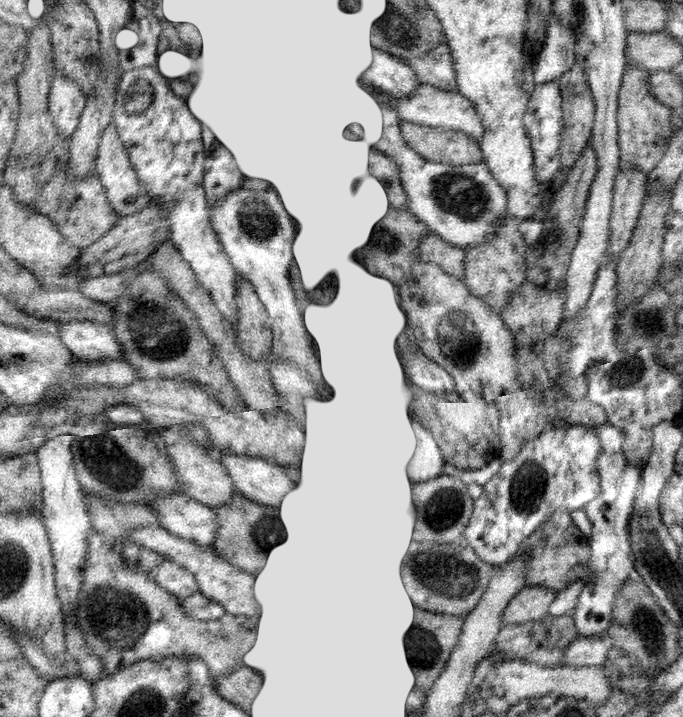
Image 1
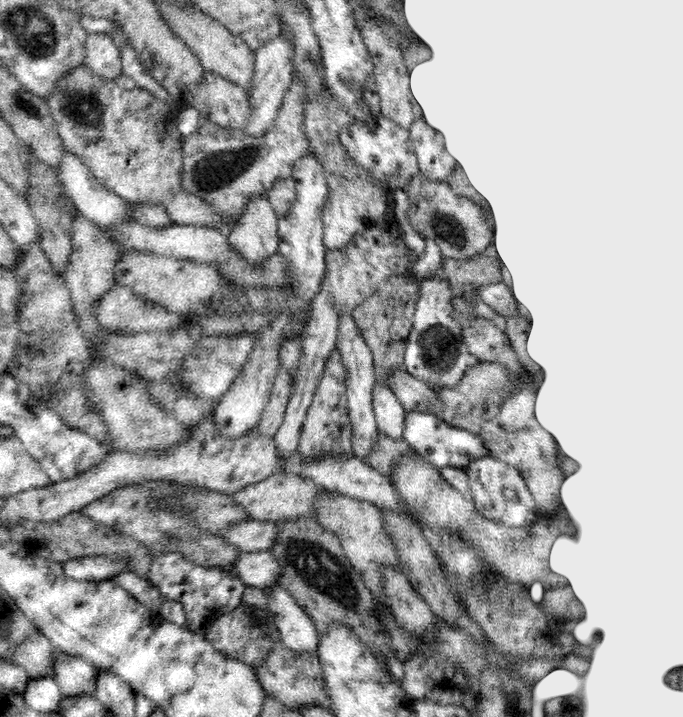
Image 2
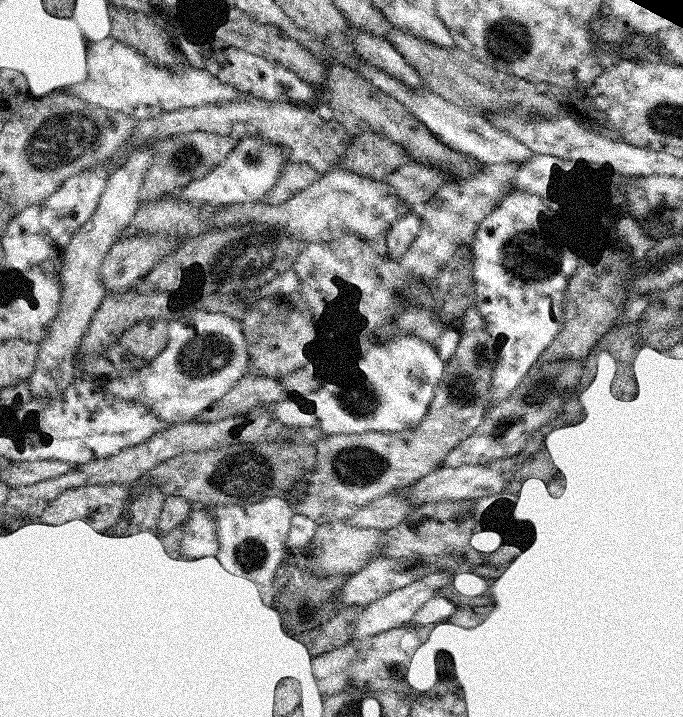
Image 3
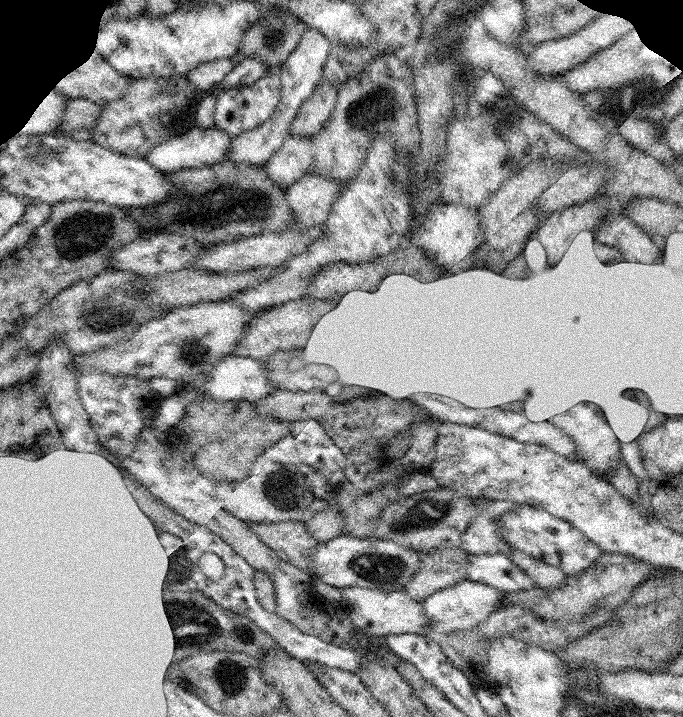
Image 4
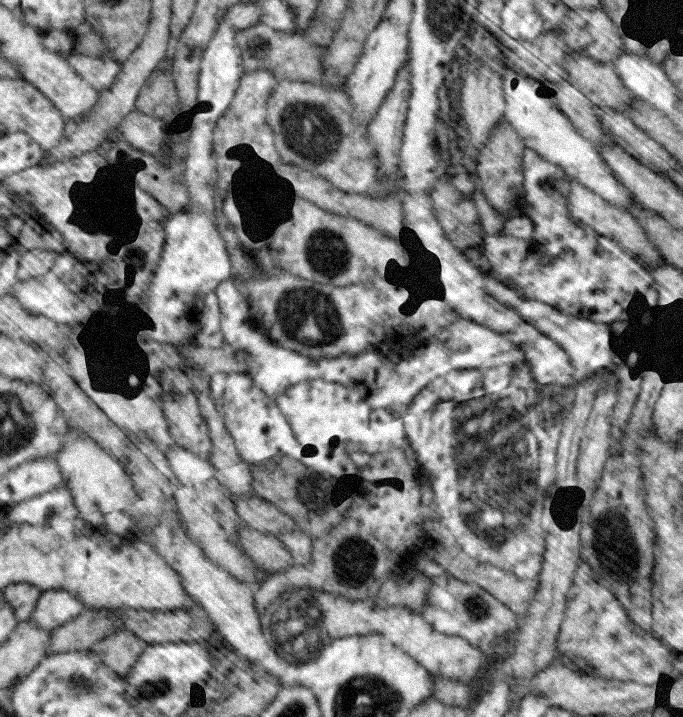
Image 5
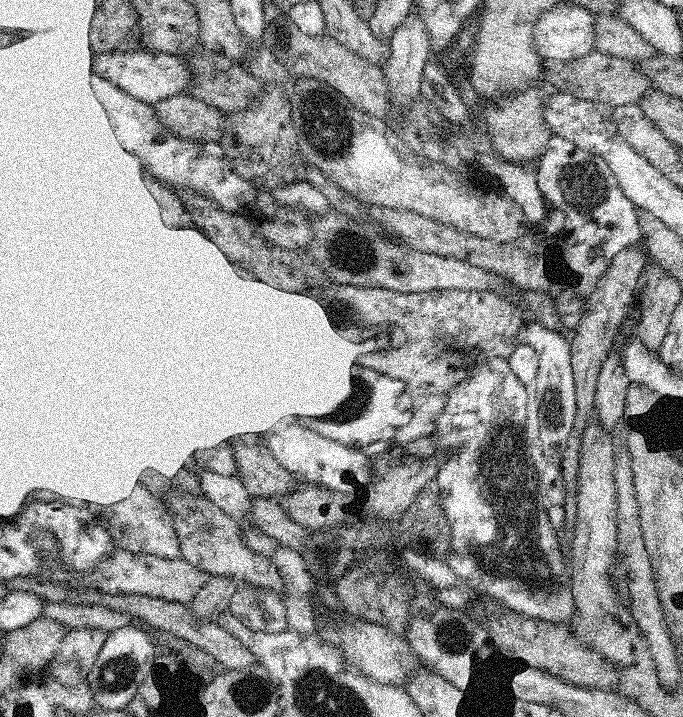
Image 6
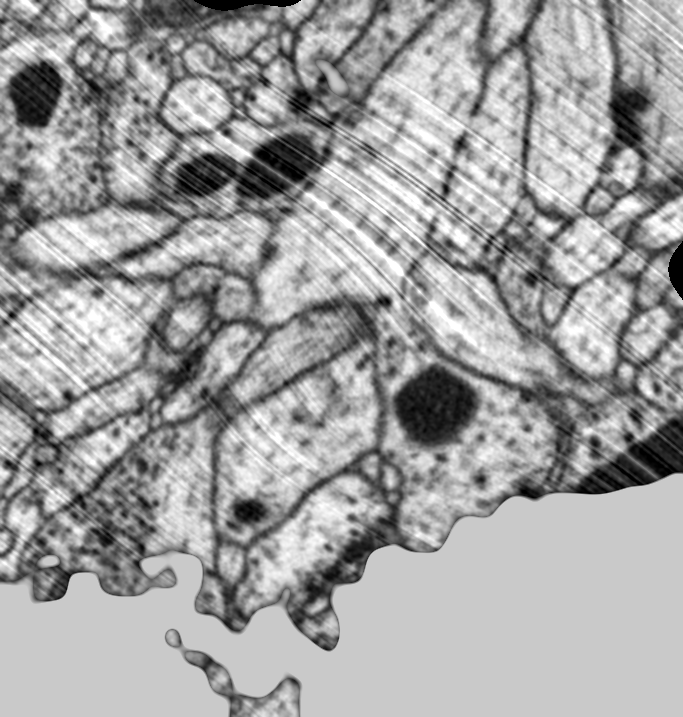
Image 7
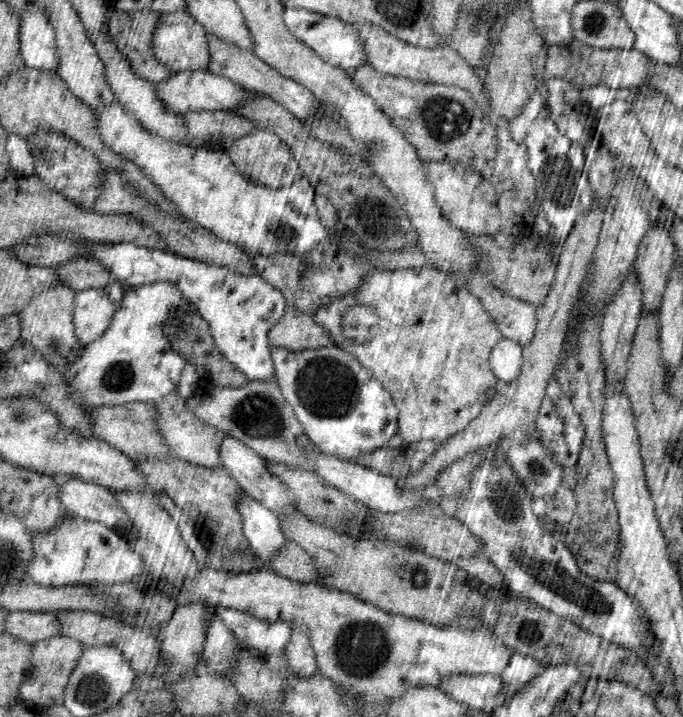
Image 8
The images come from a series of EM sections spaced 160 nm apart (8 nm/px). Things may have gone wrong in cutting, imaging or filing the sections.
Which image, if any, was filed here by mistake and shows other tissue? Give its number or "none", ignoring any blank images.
7

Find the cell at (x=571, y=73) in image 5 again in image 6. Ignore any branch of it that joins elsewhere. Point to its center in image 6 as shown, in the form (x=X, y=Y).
(x=675, y=117)

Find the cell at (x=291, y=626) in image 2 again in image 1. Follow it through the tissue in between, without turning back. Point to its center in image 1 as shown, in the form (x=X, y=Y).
(x=244, y=596)

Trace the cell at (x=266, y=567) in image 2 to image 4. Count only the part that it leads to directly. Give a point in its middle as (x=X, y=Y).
(x=303, y=68)

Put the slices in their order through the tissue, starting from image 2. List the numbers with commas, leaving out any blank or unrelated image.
2, 4, 1, 3, 8, 6, 5

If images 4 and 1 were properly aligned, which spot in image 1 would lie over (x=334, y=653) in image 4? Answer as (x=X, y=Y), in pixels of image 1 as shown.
(x=597, y=196)

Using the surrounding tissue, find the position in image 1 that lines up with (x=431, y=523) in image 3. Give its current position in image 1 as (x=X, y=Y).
(x=247, y=511)

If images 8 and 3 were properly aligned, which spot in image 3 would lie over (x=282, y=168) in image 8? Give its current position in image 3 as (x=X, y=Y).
(x=145, y=327)

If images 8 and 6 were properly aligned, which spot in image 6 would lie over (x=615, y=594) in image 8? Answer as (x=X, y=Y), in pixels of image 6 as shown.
(x=625, y=616)

